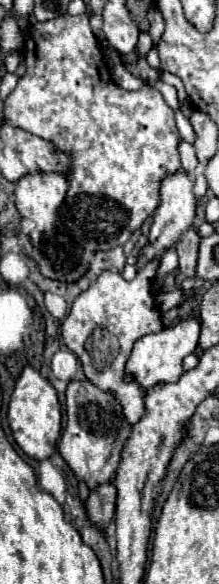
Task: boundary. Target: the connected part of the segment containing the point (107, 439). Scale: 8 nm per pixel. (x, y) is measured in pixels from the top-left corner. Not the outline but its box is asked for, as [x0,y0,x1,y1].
[58,381,132,487]

